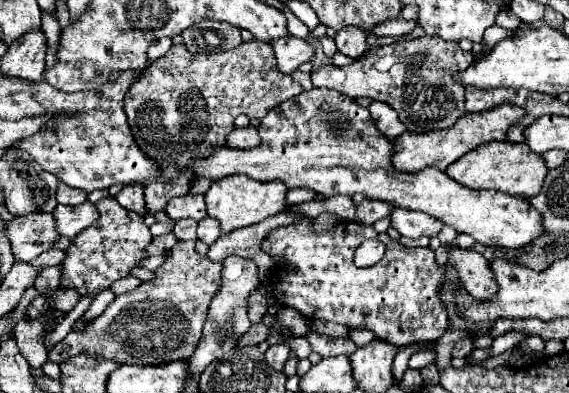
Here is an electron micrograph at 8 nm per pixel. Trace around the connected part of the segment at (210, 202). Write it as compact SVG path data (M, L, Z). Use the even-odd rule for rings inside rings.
M234 174L234 176L226 176L226 178L220 178L220 180L212 182L212 186L204 194L204 198L206 198L208 216L220 220L222 232L232 232L232 230L262 222L264 218L282 212L284 206L286 206L286 200L284 200L286 192L288 192L288 188L280 180L256 182L248 176Z

